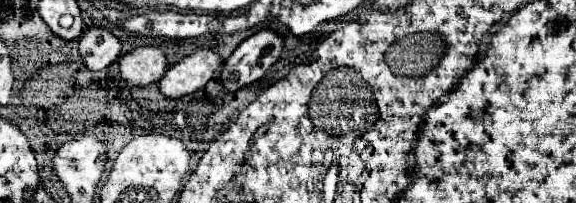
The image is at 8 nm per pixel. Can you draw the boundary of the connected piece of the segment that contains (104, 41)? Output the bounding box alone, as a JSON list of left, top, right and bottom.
[79,26,121,72]

